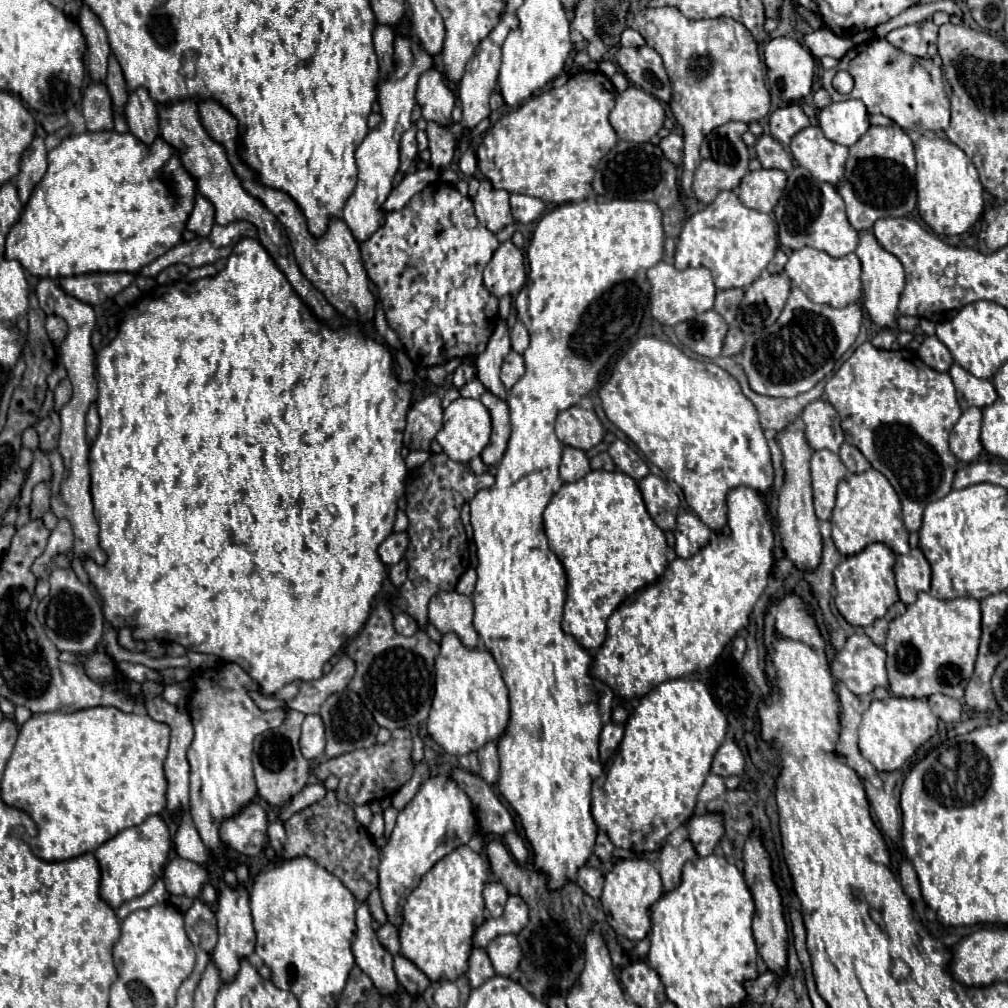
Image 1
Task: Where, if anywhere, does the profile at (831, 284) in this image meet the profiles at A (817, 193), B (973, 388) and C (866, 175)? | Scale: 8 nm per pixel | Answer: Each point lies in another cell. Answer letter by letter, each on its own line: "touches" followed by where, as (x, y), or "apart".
A: touches (822, 251)
B: apart
C: apart

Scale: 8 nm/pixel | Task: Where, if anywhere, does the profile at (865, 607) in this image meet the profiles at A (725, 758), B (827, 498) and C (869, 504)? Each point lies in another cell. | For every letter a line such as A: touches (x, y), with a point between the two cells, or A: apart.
A: apart
B: apart
C: touches (870, 544)

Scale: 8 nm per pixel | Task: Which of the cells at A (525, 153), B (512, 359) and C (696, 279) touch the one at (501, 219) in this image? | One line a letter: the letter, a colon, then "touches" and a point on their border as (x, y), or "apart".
A: touches (493, 185)
B: apart
C: apart

